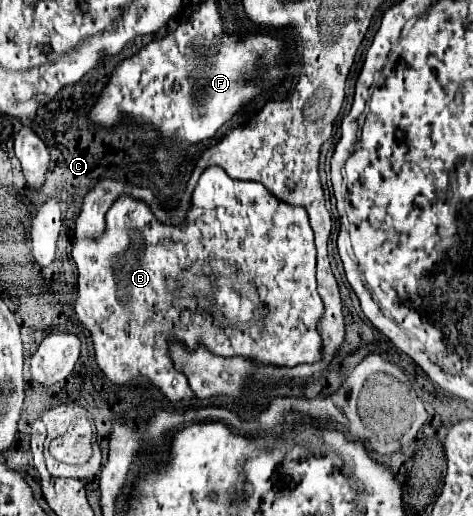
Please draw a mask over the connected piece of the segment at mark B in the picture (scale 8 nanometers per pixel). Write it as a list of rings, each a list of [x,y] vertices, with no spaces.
[[[209,166],[201,174],[199,184],[193,192],[193,206],[187,214],[187,228],[185,230],[157,222],[157,218],[151,216],[151,210],[145,202],[135,200],[131,196],[121,196],[107,212],[107,232],[103,234],[103,238],[99,238],[99,240],[75,240],[73,242],[73,260],[78,270],[75,312],[79,316],[79,322],[93,336],[95,358],[97,358],[101,372],[115,384],[125,384],[125,382],[137,378],[137,374],[141,374],[141,376],[149,378],[149,382],[155,384],[161,392],[165,392],[168,400],[172,403],[193,399],[195,395],[186,376],[177,372],[169,360],[167,338],[179,340],[186,346],[188,352],[193,352],[197,346],[203,345],[207,346],[211,352],[221,354],[221,356],[237,356],[239,354],[239,356],[249,356],[249,358],[255,358],[263,364],[275,364],[275,366],[297,366],[303,362],[321,360],[321,336],[317,332],[317,322],[323,316],[323,302],[317,294],[316,247],[313,244],[313,232],[309,226],[307,212],[301,206],[291,206],[291,204],[281,202],[259,182],[233,180],[227,176],[227,172],[223,168]]]

